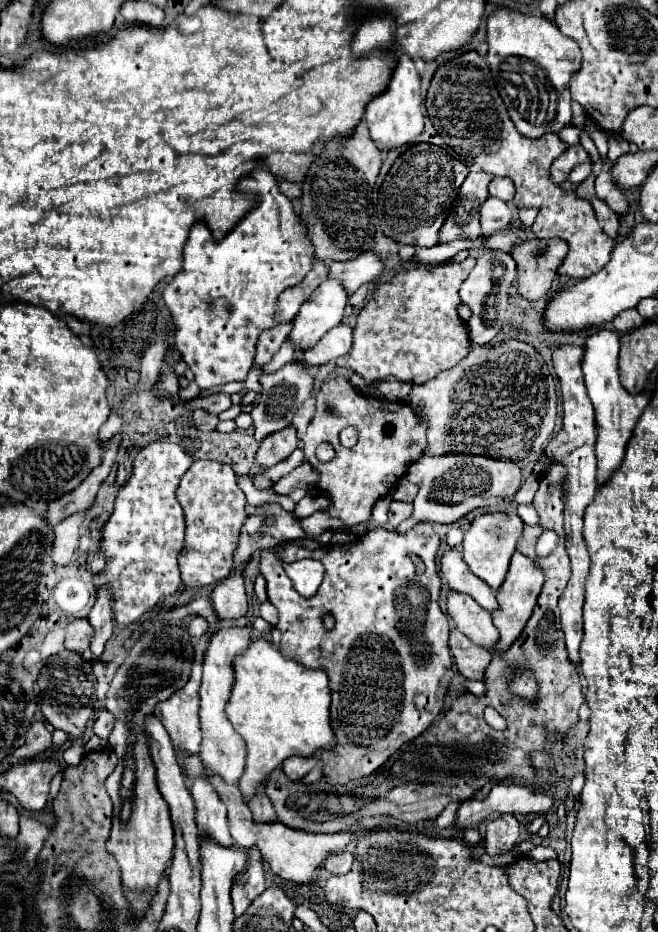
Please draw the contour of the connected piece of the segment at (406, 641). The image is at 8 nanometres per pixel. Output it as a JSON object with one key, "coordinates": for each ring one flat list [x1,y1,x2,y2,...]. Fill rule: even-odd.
{"coordinates":[[415,524,405,534,373,528,365,536,359,536,355,542,343,548,323,546,319,550,305,550,305,548,289,546,281,554,281,560,277,560,273,548,261,552,261,574,267,580,267,596,269,602,279,610,277,628,283,634,279,650,285,656,297,658,307,668,325,670,329,676,331,728,337,744,329,750,321,750,323,782,329,780,333,786,337,786,337,784,347,784,349,780,355,778,371,776,375,770,379,770,379,766,383,766,383,762,387,762,387,758,391,758,391,754,395,754,395,750,399,750,403,744,415,740,421,732,425,732,429,724,437,718,437,714,441,714,443,710,447,686,453,678,453,656,447,646,447,638,449,638,447,616,437,604,441,592,441,580,437,576,437,566,435,566,437,550,439,550,439,536,435,534,433,526],[409,554,419,554,423,558,427,566,423,574,415,572,415,564,411,562],[301,558,319,560,325,568,323,582,313,598,299,596,285,568,281,566,281,562,297,562],[327,612,335,616,333,630,325,630,321,622,321,616],[353,638,361,638,361,642,355,642,355,646,345,646,341,642,341,640,353,642],[377,722,383,722,383,726,375,728],[375,730,381,730,383,736,371,736,371,732,375,734]]}

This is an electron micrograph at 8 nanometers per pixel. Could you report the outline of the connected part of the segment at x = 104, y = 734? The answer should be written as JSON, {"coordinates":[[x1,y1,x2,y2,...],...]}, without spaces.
{"coordinates":[[103,710,103,714,99,712,97,720,93,724,93,734,101,736,101,738,109,738,109,732,113,730,113,722,115,722,115,718,107,710]]}

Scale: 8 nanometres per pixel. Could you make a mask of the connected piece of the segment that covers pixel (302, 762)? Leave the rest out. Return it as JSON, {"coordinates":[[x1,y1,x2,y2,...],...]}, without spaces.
{"coordinates":[[291,756,283,762,283,772,291,778,291,780,299,780,301,776,305,776,313,766,317,764,317,756,309,756,309,758,303,758,303,756]]}

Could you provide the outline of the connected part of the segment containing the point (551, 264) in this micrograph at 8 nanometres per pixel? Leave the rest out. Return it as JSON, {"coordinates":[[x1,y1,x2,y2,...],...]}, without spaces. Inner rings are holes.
{"coordinates":[[525,240,511,250,517,262,519,294,527,300,539,300,547,296,557,276,557,268,567,256,567,242,563,240]]}

